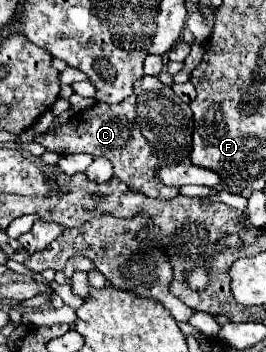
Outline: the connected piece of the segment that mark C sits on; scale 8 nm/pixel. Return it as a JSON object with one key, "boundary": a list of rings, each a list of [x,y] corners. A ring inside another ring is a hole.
{"boundary":[[[142,76],[134,82],[134,92],[118,104],[94,104],[88,110],[72,114],[66,124],[60,124],[46,136],[36,136],[34,142],[42,144],[48,152],[74,154],[86,152],[94,158],[106,156],[118,180],[148,198],[166,200],[174,196],[174,188],[162,184],[156,170],[162,164],[180,164],[190,158],[194,120],[192,110],[182,102],[170,86],[162,84],[156,76]],[[168,152],[168,158],[164,158]]]}

